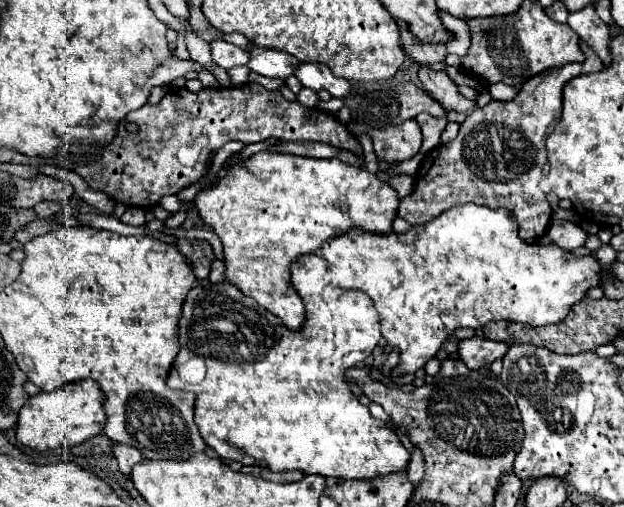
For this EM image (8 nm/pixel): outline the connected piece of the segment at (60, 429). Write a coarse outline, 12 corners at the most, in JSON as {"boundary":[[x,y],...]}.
{"boundary":[[95,379],[39,393],[19,411],[17,441],[37,451],[103,431]]}

